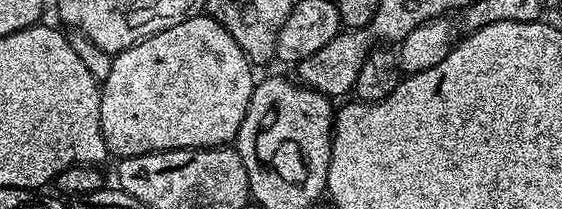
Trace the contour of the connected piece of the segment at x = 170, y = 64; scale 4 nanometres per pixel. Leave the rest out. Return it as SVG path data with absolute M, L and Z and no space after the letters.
M197 16L186 20L182 24L174 24L174 28L166 28L149 38L143 38L138 44L126 48L121 54L115 55L110 68L110 76L100 88L100 123L102 124L102 136L108 145L109 155L117 159L129 158L130 156L142 156L152 154L156 150L207 150L209 146L228 146L235 143L238 128L242 128L242 120L246 116L246 108L250 104L250 96L254 85L252 78L253 63L238 48L234 36L222 28L216 19L211 16Z

